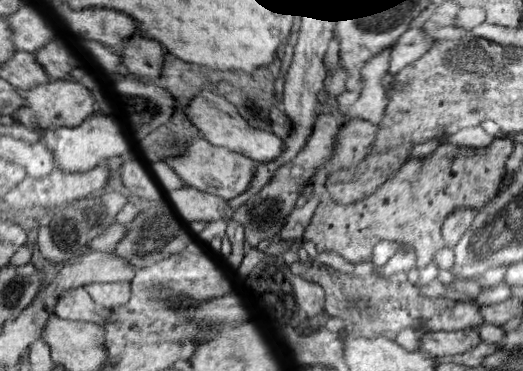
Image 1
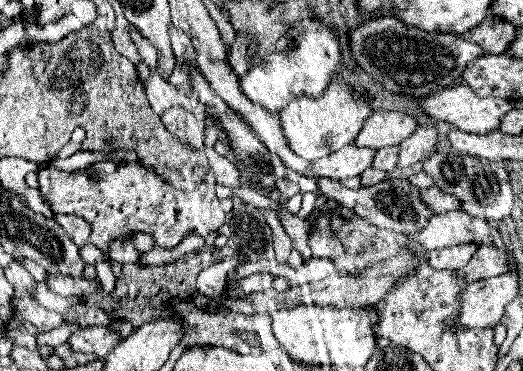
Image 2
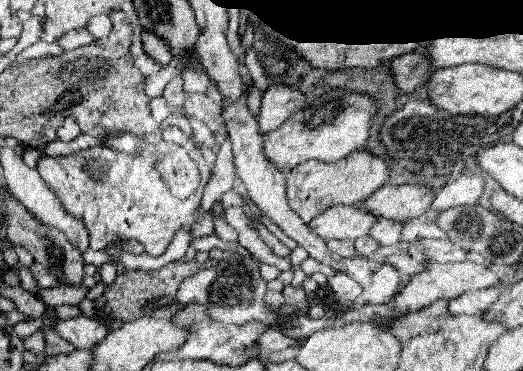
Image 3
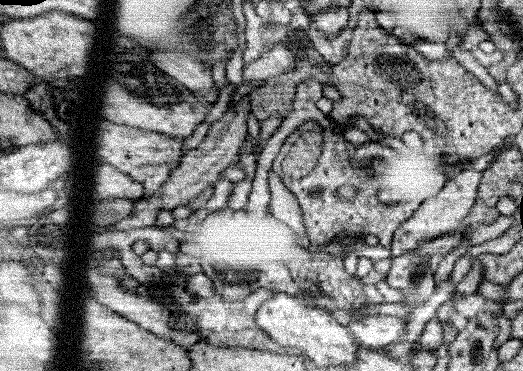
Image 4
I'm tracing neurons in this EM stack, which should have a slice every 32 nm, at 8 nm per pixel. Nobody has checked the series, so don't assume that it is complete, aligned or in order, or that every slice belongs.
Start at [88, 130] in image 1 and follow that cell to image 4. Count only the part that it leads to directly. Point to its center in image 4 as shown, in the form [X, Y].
[28, 170]

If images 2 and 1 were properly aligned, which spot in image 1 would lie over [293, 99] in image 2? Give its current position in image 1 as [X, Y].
[237, 149]

